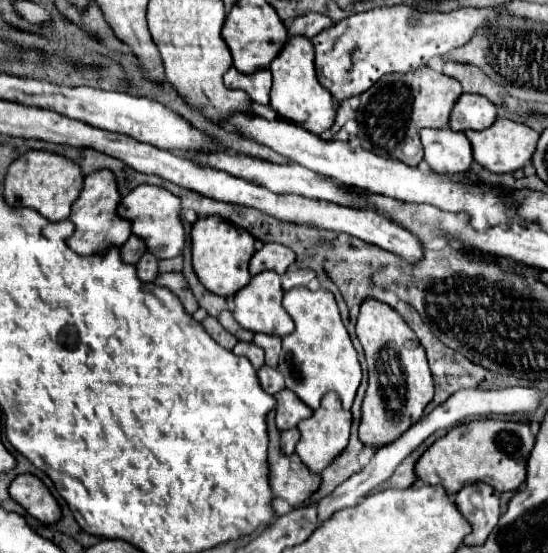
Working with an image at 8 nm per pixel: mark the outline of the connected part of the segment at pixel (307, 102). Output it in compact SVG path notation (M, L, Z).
M295 35L295 37L287 39L287 43L279 51L279 55L269 65L269 69L273 73L271 107L285 121L297 123L297 125L305 127L307 131L319 135L319 133L327 131L333 125L333 121L335 121L335 107L333 107L331 93L327 89L323 89L319 85L319 81L317 81L313 57L315 57L315 49L313 49L313 43L307 37Z

